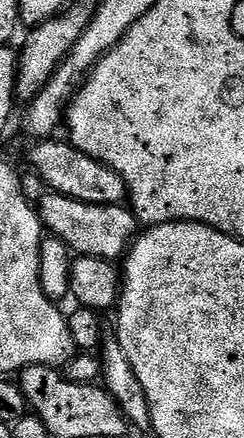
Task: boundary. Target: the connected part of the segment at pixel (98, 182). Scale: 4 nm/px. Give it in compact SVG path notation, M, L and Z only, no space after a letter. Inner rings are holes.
M57 137L43 139L32 145L34 147L29 151L28 166L42 178L50 192L66 195L87 205L116 207L126 202L127 192L123 177L119 177L119 173L115 173L115 169L111 169L103 161L87 157L87 153L83 153L68 141L60 143Z

